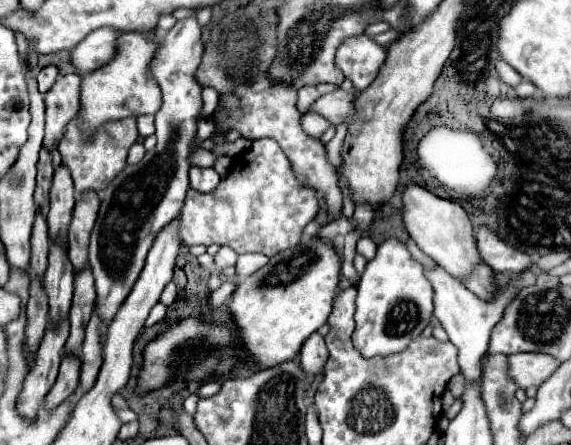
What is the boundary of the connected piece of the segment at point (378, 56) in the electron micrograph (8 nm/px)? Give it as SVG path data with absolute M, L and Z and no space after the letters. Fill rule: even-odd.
M365 34L345 40L337 50L337 66L345 78L351 78L357 90L365 90L377 76L381 64L387 58L387 50Z

